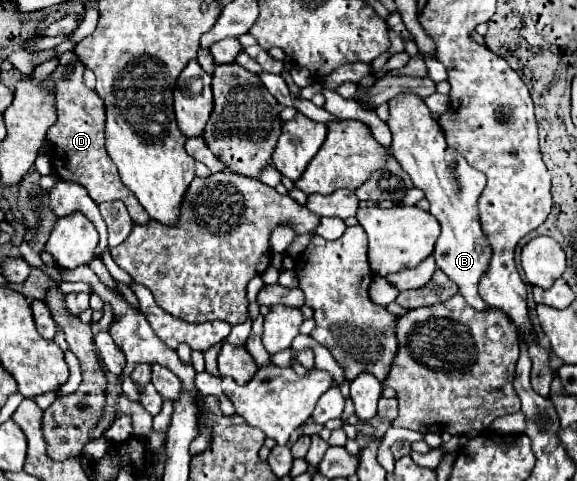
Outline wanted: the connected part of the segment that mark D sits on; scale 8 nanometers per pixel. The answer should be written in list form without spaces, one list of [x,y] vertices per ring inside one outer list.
[[[65,52],[59,56],[61,64],[53,72],[53,78],[57,78],[57,122],[47,130],[47,140],[51,142],[53,154],[51,164],[55,168],[55,174],[61,180],[77,182],[91,192],[91,198],[101,202],[113,202],[121,200],[135,224],[147,224],[151,218],[141,210],[141,204],[129,190],[125,190],[125,184],[121,182],[117,174],[117,166],[113,166],[113,160],[109,158],[105,150],[105,104],[99,98],[97,92],[89,90],[83,82],[83,64],[75,60],[71,52]]]

